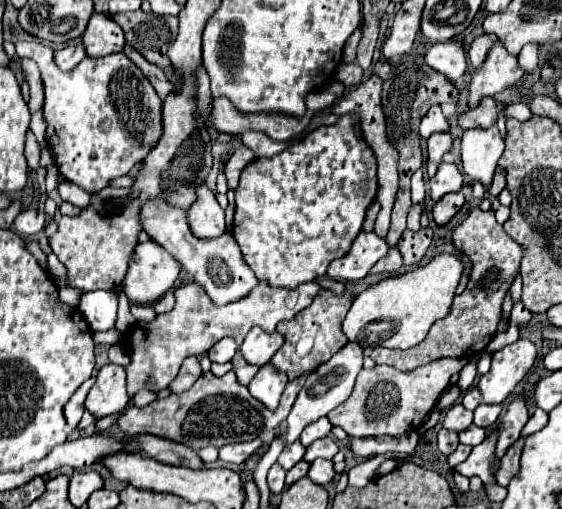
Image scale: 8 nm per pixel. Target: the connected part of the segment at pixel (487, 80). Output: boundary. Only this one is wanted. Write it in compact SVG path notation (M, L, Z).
M497 43L491 51L487 61L481 65L481 69L473 75L471 81L471 95L469 95L469 107L477 107L483 97L493 97L513 85L517 85L523 77L523 69L517 65L517 57L507 53L501 43Z

